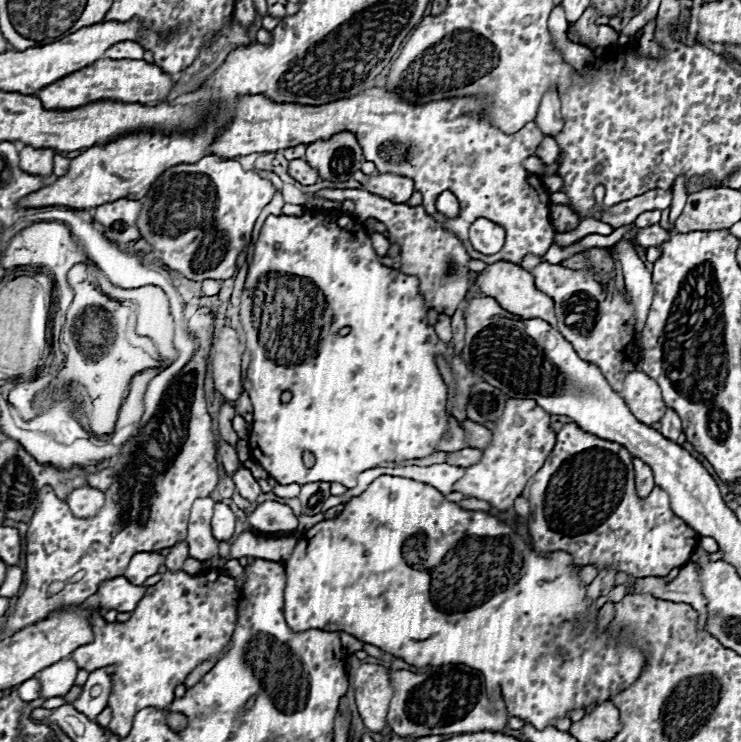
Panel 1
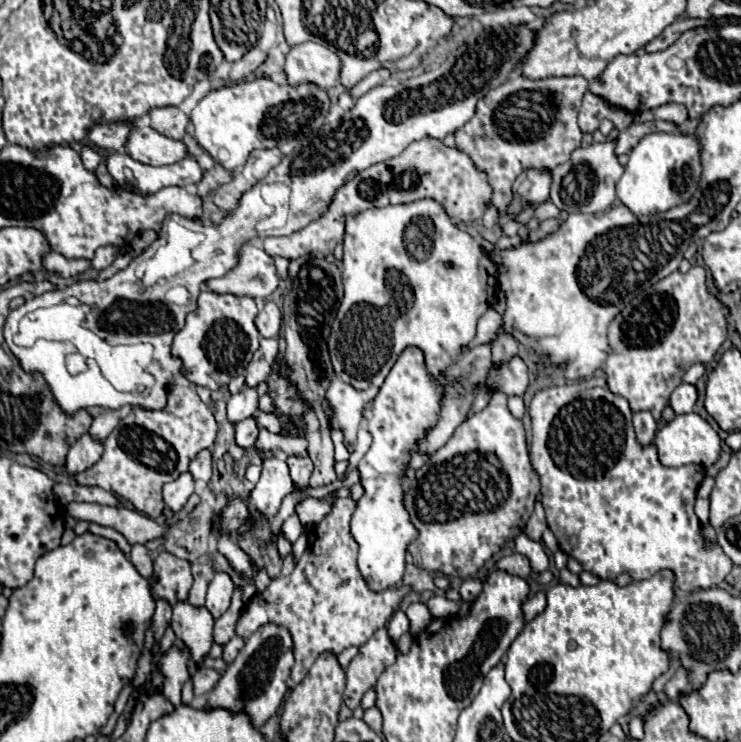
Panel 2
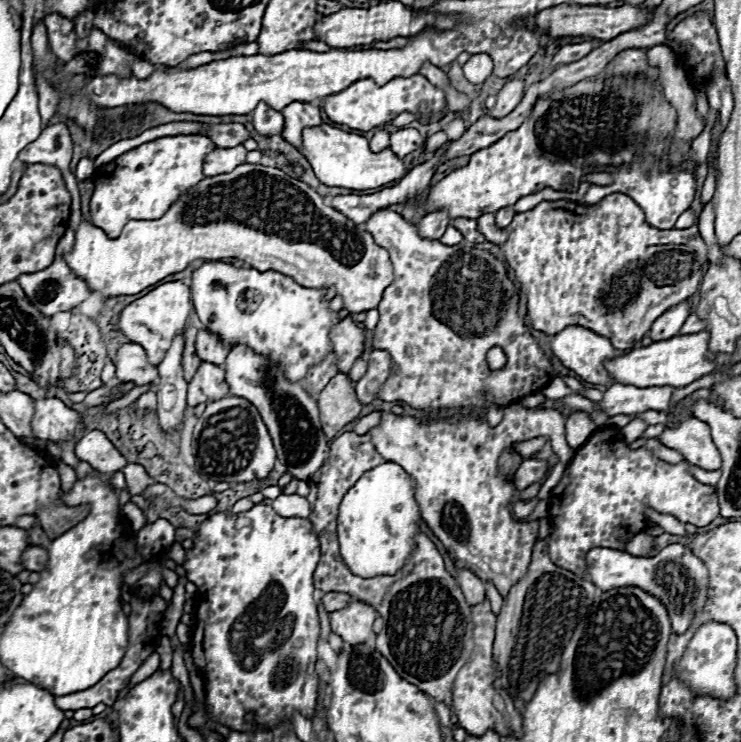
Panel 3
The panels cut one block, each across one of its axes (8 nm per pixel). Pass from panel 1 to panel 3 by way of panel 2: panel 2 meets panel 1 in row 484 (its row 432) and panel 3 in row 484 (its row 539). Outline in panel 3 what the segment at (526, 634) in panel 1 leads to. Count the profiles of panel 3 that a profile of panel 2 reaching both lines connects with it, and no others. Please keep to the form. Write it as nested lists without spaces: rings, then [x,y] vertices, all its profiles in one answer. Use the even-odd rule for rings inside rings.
[[[394,462],[368,472],[346,492],[338,508],[338,542],[348,570],[362,578],[394,576],[412,554],[420,510],[414,498],[414,480]]]

